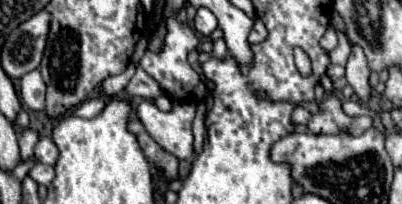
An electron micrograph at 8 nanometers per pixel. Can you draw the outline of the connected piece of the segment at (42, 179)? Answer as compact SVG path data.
M35 164L33 168L31 168L31 172L29 172L29 176L37 182L37 184L43 184L43 186L47 186L47 184L51 184L51 180L55 178L55 170L53 170L53 166L47 166L47 164Z

